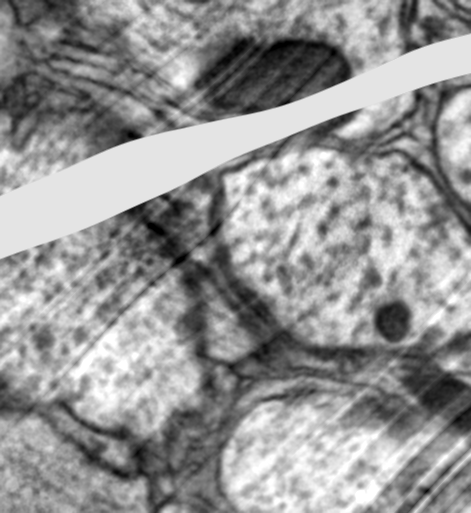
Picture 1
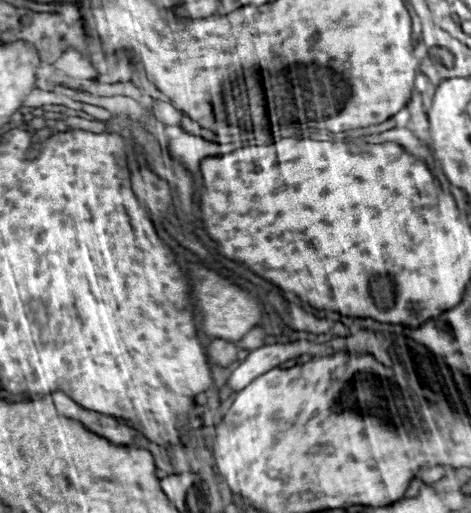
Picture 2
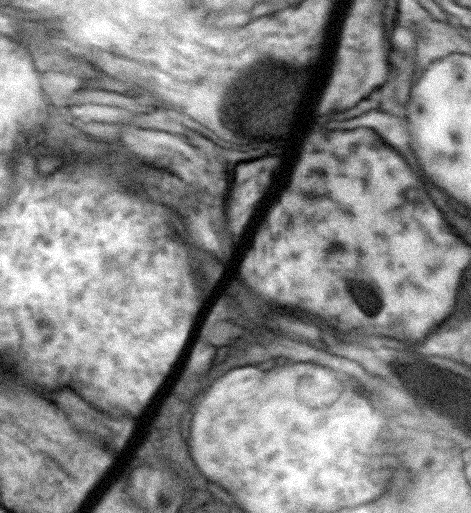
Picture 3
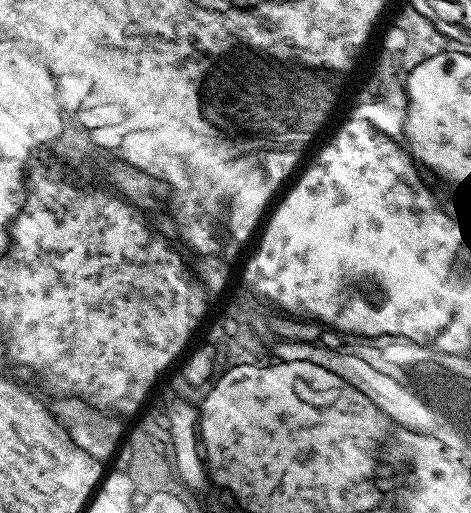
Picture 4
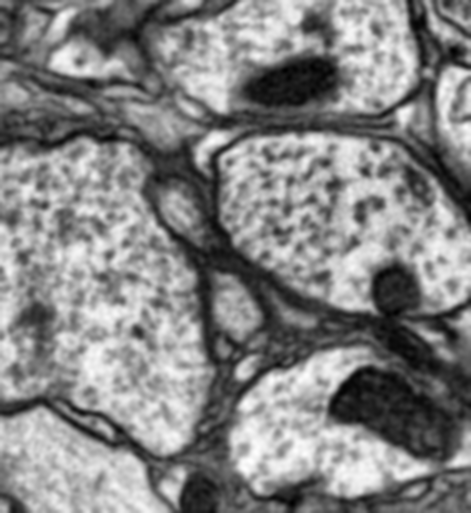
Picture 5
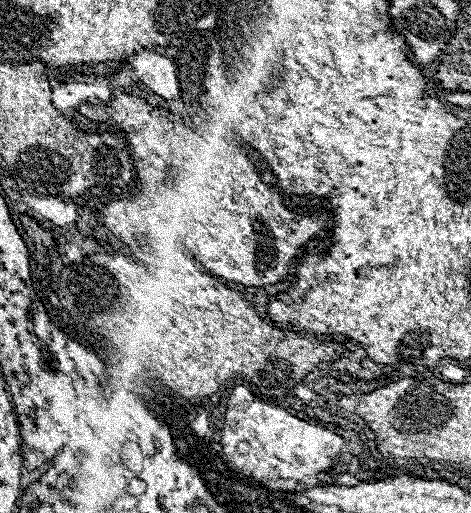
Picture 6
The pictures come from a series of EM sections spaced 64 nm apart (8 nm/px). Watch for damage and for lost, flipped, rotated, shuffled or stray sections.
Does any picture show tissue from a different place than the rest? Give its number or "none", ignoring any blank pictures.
6

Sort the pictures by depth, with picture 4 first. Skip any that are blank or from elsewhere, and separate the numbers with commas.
4, 3, 1, 2, 5

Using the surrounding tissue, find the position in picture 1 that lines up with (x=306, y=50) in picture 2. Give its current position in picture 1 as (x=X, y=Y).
(x=295, y=28)

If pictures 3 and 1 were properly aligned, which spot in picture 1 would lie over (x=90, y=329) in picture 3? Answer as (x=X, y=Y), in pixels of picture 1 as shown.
(x=87, y=341)

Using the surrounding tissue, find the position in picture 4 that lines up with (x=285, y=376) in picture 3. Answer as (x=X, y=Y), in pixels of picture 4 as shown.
(x=283, y=374)

